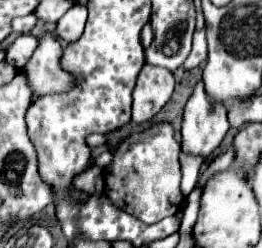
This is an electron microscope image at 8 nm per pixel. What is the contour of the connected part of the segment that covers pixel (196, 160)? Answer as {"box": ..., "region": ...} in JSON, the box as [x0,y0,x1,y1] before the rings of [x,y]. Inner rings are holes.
{"box":[180,154,204,196],"region":[[[180,154],[180,162],[182,162],[182,184],[180,184],[180,190],[184,196],[188,196],[194,186],[196,186],[196,180],[198,180],[198,170],[200,170],[200,164],[204,162],[204,158],[200,156],[188,156],[188,154]]]}

